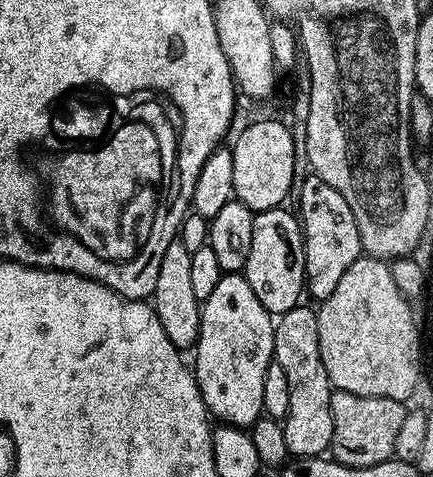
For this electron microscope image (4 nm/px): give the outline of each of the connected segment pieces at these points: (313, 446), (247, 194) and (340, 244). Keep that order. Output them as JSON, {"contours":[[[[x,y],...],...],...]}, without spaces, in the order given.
{"contours":[[[[297,306],[275,321],[274,362],[282,366],[290,390],[288,415],[282,421],[285,445],[289,453],[299,458],[316,458],[329,451],[332,443],[330,400],[334,391],[328,381],[326,366],[322,366],[322,354],[318,346],[318,322],[316,308]]],[[[253,119],[252,123],[243,125],[239,129],[240,137],[236,144],[231,145],[234,158],[234,188],[235,199],[241,200],[252,213],[265,212],[271,208],[279,208],[285,203],[288,192],[293,191],[292,178],[294,176],[295,144],[291,127],[280,120]]],[[[309,174],[298,189],[300,208],[298,219],[304,230],[304,274],[306,292],[316,302],[334,294],[334,286],[342,279],[342,274],[362,255],[358,222],[354,222],[354,214],[350,214],[350,206],[346,206],[346,198],[334,190],[322,178]]]]}

